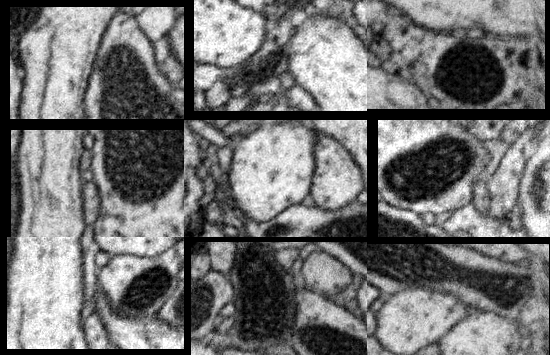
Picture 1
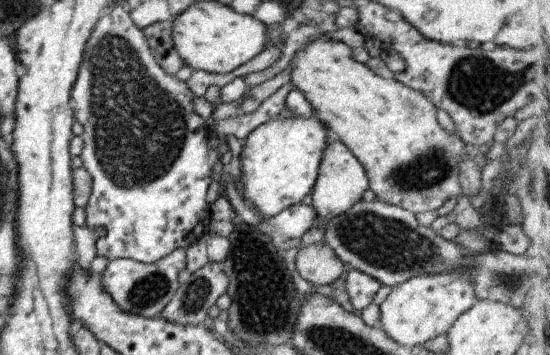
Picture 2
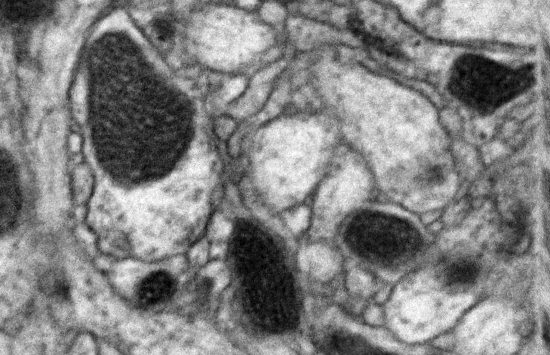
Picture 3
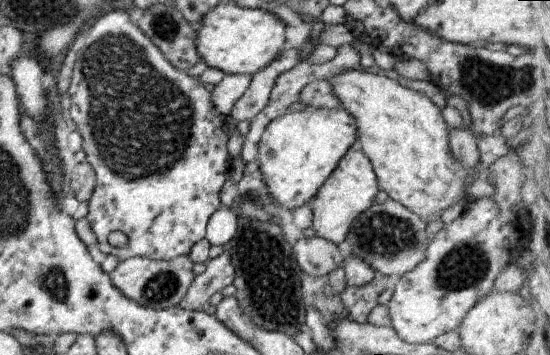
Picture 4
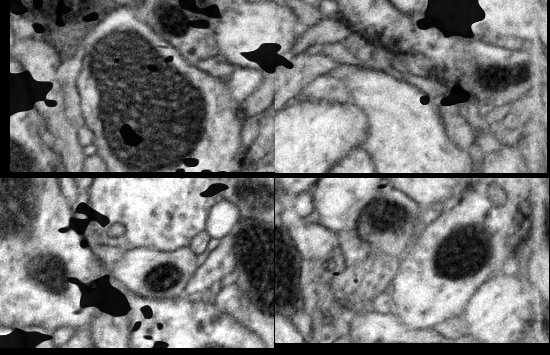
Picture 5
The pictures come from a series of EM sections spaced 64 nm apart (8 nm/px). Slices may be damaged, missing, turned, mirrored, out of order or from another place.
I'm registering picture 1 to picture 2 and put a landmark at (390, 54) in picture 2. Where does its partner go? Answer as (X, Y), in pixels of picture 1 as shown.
(384, 44)

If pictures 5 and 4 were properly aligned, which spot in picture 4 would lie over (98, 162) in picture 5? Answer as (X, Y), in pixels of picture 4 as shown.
(88, 168)

